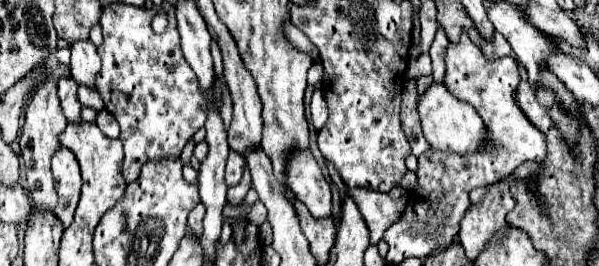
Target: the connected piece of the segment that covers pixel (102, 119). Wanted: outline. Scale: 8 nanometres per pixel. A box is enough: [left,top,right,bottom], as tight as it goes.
[95,110,119,138]

